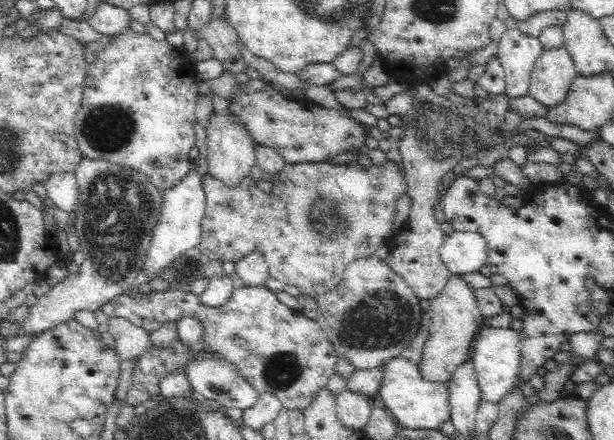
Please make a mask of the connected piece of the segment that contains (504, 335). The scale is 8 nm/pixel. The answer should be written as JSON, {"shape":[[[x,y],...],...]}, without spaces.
{"shape":[[[485,324],[477,333],[473,340],[470,358],[471,367],[481,392],[481,400],[498,405],[506,394],[510,394],[519,369],[520,343],[519,331],[511,327],[498,328]]]}

